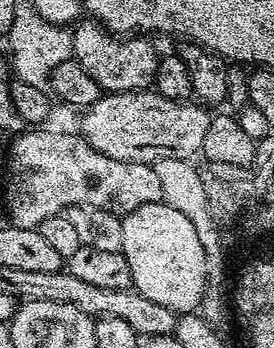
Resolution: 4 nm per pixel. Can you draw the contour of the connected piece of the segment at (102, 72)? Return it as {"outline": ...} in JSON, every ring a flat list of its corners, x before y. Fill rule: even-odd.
{"outline":[[81,21,72,28,73,53,80,69,98,84,105,93,141,93,145,86,157,78,159,54,145,37,122,37,96,21]]}

